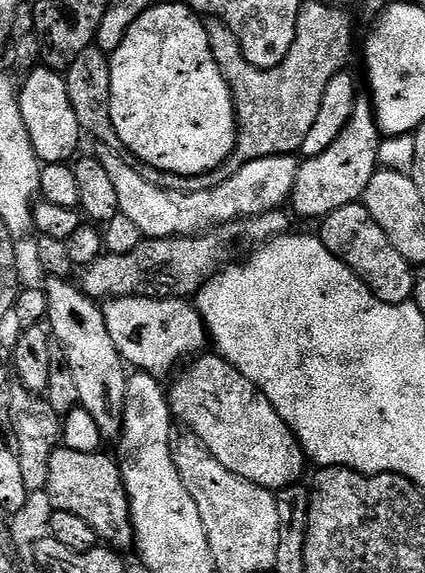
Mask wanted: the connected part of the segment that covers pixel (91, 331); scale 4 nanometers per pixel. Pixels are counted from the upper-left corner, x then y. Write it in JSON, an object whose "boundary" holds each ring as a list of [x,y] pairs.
{"boundary":[[[52,278],[47,281],[48,314],[47,327],[55,343],[64,347],[64,360],[68,363],[70,382],[74,387],[74,396],[79,407],[90,412],[98,424],[103,439],[111,442],[119,437],[123,430],[124,404],[127,402],[129,373],[124,359],[114,346],[106,330],[106,318],[103,307],[80,291],[75,283],[67,284],[64,278]]]}

